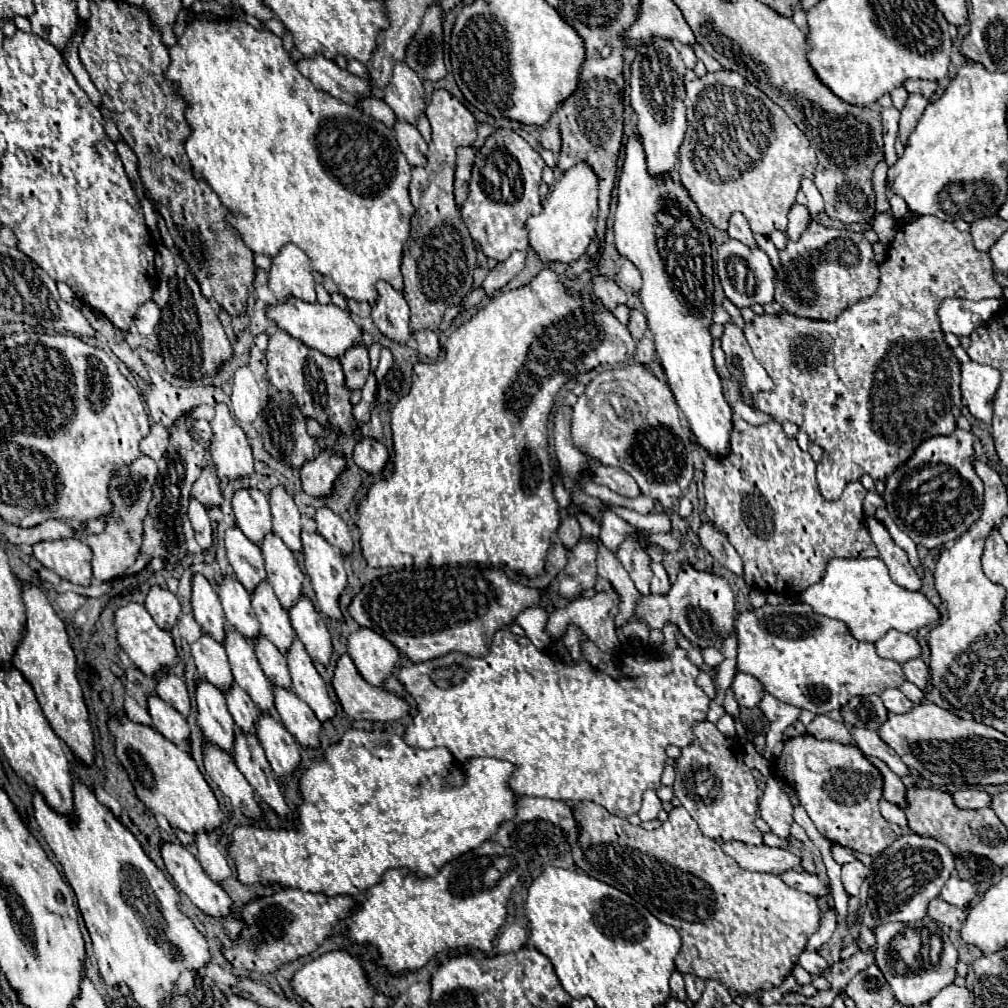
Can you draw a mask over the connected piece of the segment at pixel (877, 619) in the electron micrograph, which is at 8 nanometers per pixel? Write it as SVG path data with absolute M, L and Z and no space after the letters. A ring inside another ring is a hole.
M877 558L829 560L821 580L805 588L797 600L809 604L815 614L845 622L851 636L861 642L875 642L881 636L885 636L889 630L899 630L909 634L939 620L937 608L921 592L909 592L897 586L891 580L883 560Z

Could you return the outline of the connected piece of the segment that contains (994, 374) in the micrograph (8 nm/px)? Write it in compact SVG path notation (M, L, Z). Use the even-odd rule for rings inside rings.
M965 362L961 364L961 394L963 394L963 406L969 408L969 412L983 422L991 422L993 418L993 396L999 388L1001 374L985 364L977 362Z

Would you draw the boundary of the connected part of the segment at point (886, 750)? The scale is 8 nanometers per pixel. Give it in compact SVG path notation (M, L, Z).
M853 728L851 736L857 744L857 748L867 754L867 756L875 756L881 758L897 776L905 776L909 774L909 768L901 762L901 758L879 738L877 732L871 732L869 728Z

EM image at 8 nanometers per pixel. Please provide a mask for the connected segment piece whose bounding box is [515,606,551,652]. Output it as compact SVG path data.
M535 606L535 608L523 610L523 612L517 616L517 620L515 620L515 624L519 624L519 626L525 630L527 638L535 644L535 648L539 648L539 650L543 650L543 652L551 646L551 638L545 634L547 616L549 616L549 614L547 614L543 608Z

